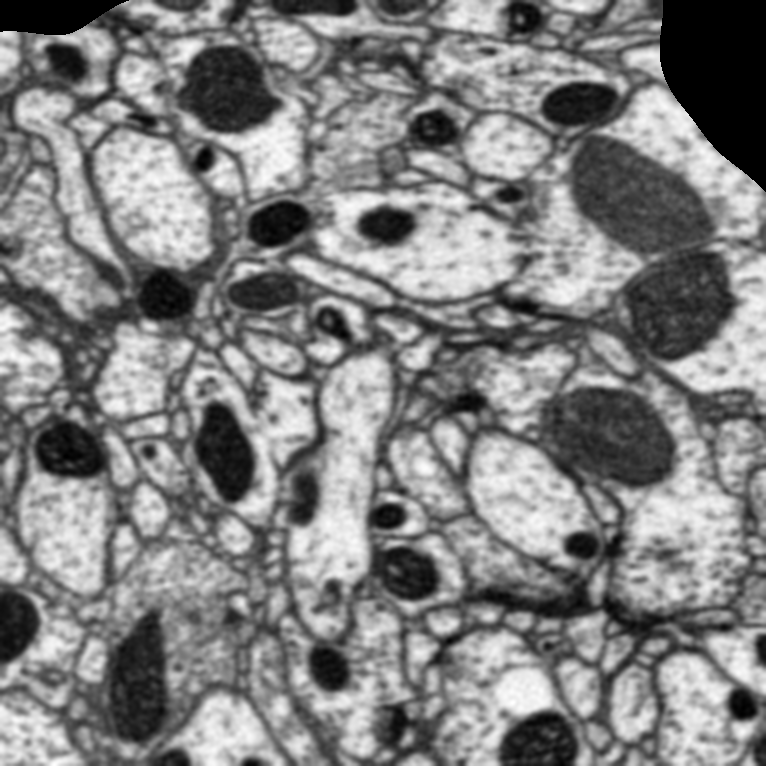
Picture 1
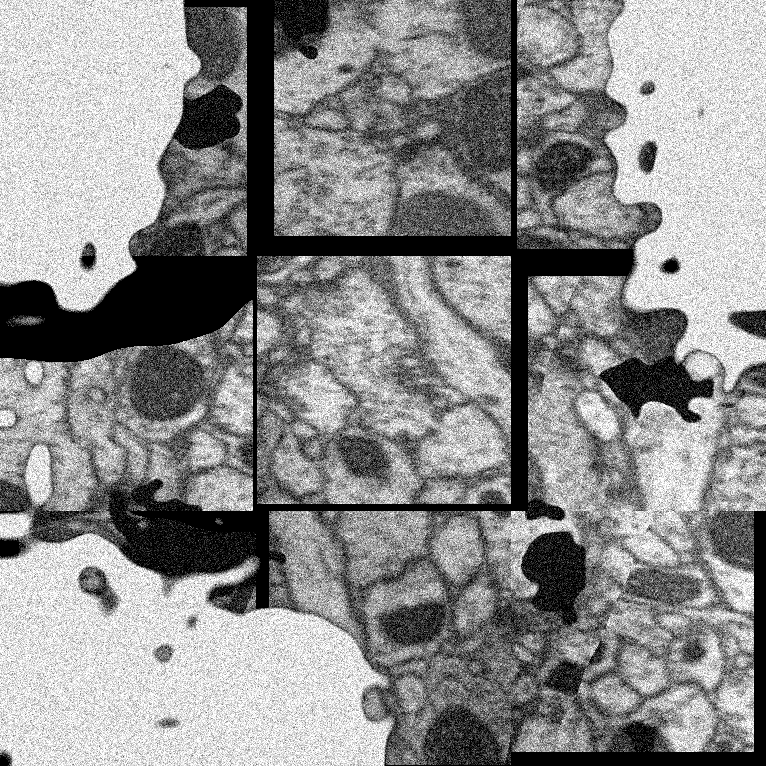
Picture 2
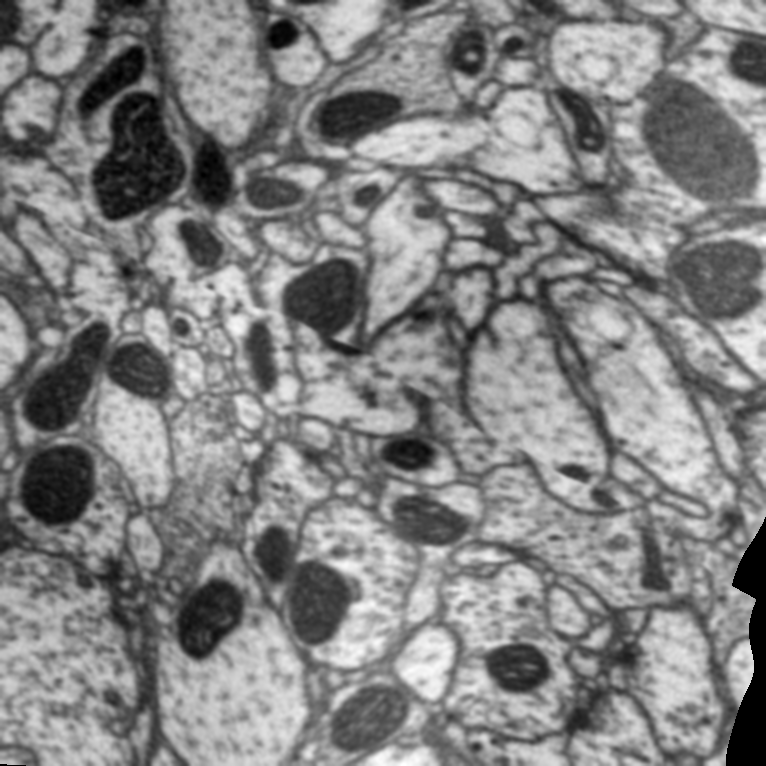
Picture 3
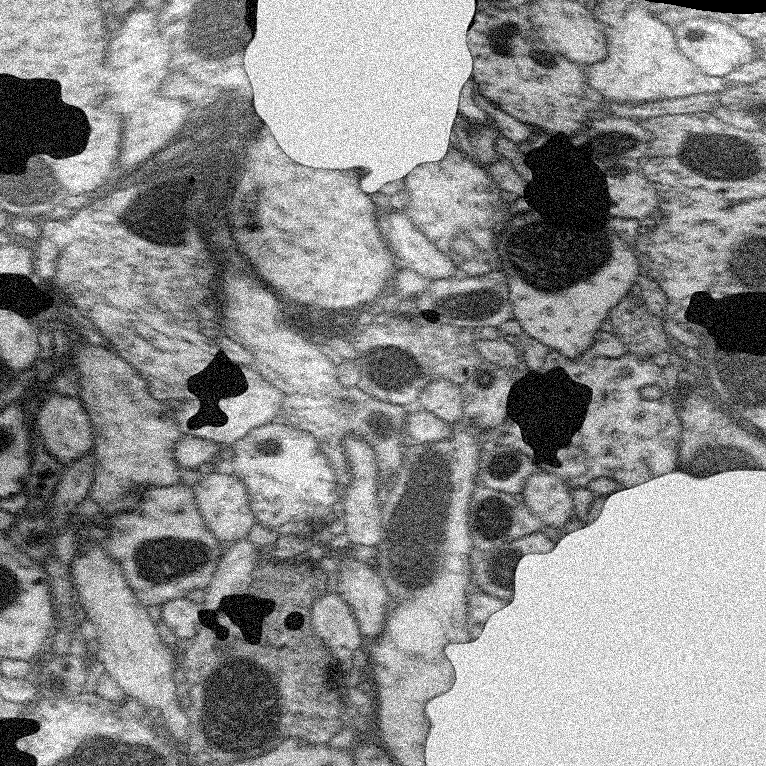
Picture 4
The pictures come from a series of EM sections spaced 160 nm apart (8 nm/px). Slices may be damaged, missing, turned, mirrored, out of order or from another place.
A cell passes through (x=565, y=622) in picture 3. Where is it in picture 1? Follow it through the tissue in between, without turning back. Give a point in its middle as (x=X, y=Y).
(x=582, y=687)

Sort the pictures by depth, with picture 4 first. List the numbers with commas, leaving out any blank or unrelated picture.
4, 2, 1, 3

